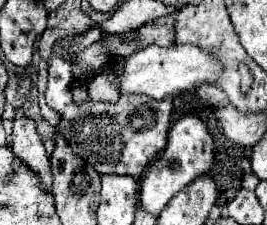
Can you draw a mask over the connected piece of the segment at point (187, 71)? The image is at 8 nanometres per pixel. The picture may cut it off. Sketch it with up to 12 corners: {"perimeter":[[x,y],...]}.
{"perimeter":[[148,45],[112,69],[122,95],[164,99],[216,81],[194,45]]}

